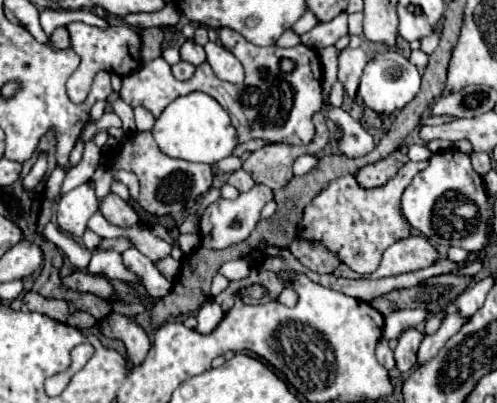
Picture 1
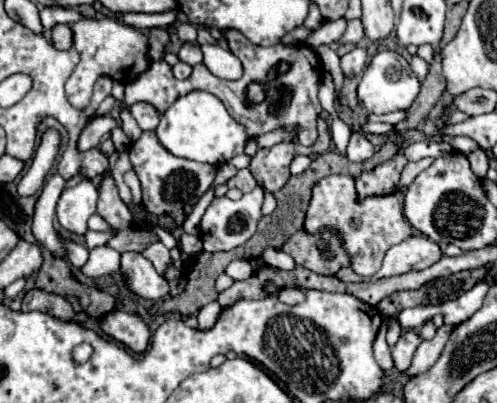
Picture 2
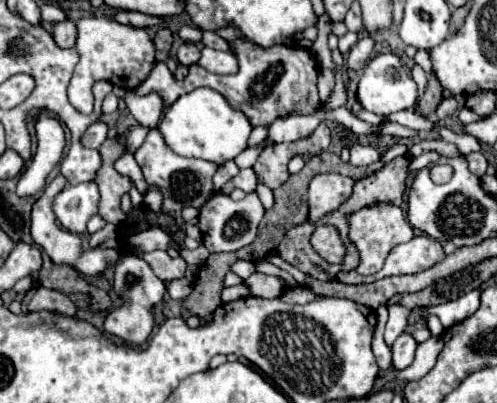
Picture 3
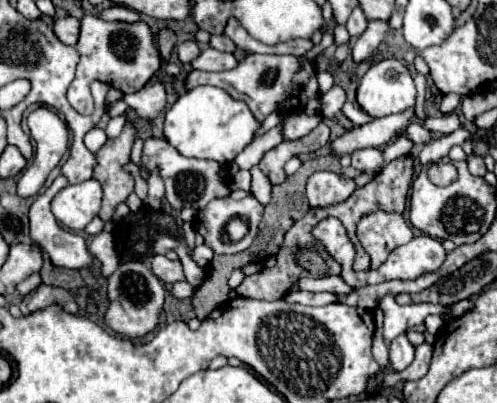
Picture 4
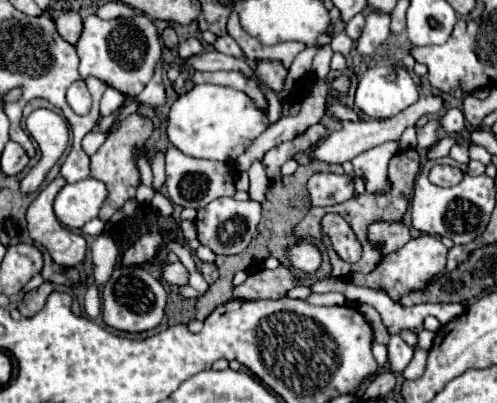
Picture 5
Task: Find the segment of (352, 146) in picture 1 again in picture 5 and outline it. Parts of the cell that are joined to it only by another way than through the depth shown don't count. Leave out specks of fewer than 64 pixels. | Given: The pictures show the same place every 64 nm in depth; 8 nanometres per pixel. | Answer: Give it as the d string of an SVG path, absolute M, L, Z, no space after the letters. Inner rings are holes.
M398 142L380 144L376 148L370 148L368 152L362 152L360 156L352 158L356 176L364 178L368 192L386 192L388 180L386 180L386 168L390 158L396 154Z

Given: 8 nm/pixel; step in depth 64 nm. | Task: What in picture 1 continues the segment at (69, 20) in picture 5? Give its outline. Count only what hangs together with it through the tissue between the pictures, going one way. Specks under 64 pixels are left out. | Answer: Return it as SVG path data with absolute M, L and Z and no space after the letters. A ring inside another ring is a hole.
M56 28L54 34L50 36L50 42L54 48L70 48L70 38L66 28Z

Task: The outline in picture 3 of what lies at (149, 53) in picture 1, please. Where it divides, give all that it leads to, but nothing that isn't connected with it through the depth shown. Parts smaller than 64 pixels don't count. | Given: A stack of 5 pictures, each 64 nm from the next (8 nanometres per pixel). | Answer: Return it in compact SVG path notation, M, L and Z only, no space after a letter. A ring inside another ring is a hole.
M160 28L154 36L154 46L156 46L156 60L166 62L168 60L168 50L172 46L172 32L168 28Z

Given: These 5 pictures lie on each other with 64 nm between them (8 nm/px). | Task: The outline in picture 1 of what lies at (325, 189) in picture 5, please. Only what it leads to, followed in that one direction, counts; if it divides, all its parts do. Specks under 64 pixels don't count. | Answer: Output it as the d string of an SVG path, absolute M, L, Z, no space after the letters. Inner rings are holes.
M428 160L408 162L392 180L378 188L362 188L354 176L342 176L330 182L328 188L304 208L304 216L298 224L298 236L310 242L320 242L354 272L372 274L380 264L382 252L410 234L410 224L400 212L400 196L412 178L426 166Z

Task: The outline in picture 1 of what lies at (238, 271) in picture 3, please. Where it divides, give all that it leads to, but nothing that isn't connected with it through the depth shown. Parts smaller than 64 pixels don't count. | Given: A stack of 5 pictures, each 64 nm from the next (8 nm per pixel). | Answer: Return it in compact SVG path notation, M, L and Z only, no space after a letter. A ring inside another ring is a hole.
M232 260L232 262L226 262L222 268L220 268L220 274L226 276L228 280L242 280L248 276L248 270L250 270L250 264L246 260Z

